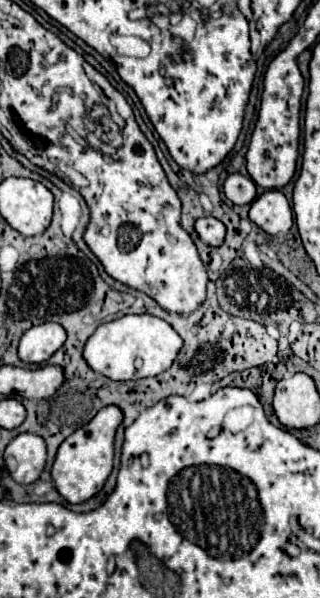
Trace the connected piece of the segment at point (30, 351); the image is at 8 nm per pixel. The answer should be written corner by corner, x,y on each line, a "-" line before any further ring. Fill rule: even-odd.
46,322
40,326
32,326
30,330
24,332
20,340
18,356
22,362
42,364
56,350
60,350
64,342
66,342
66,330
60,324

